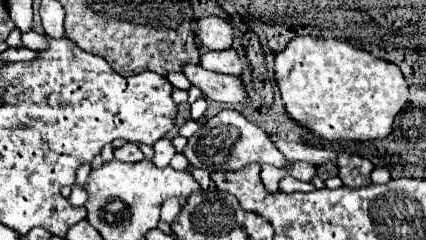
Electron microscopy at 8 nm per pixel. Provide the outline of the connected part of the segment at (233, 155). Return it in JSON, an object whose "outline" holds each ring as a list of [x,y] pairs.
{"outline":[[[223,110],[211,120],[207,120],[189,140],[183,150],[189,164],[195,168],[205,168],[209,172],[213,170],[237,170],[245,164],[271,164],[271,166],[283,166],[287,160],[283,154],[275,148],[271,142],[271,136],[265,134],[259,126],[251,124],[243,114],[235,110]]]}

